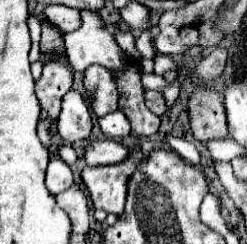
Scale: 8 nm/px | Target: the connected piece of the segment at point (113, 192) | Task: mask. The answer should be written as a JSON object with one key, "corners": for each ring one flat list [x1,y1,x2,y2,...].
{"corners":[[139,144,131,148,131,154,127,160,113,164,113,166,87,166,81,172,81,178,91,194,91,200,95,208,101,208,105,212,121,214,125,206,127,196,127,184,137,166,145,160,145,154]]}

